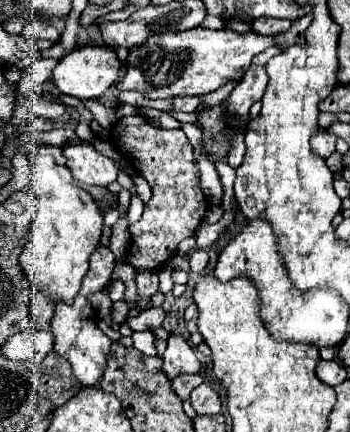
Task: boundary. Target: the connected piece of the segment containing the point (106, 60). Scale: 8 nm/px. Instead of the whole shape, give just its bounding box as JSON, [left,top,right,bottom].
[52,45,120,101]

